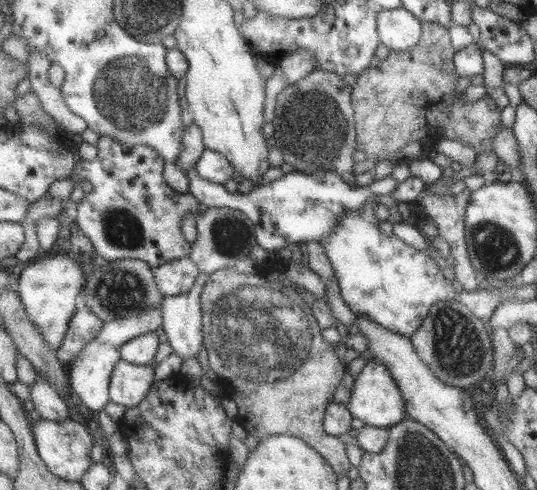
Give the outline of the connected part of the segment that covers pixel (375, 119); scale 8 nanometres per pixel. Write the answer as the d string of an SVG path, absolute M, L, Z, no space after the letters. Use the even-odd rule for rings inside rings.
M422 21L421 28L423 30L423 34L421 34L421 40L417 42L417 46L405 52L391 51L389 56L380 60L376 66L369 65L362 73L358 75L355 83L352 85L351 104L354 110L355 128L357 133L356 150L364 151L367 160L375 160L376 163L378 163L378 161L385 162L385 160L389 160L391 164L400 163L394 162L392 159L390 159L390 156L394 156L396 152L399 152L404 146L407 146L412 142L418 142L418 144L421 146L426 146L426 148L429 148L428 156L432 157L436 152L435 144L440 139L459 140L459 142L463 142L463 144L467 144L467 146L474 148L476 150L476 156L479 156L481 152L489 152L490 150L494 150L494 138L503 127L500 117L502 108L499 107L497 103L495 103L495 100L493 100L493 98L487 94L481 99L465 102L465 92L457 93L455 91L455 89L458 88L457 80L459 80L460 76L456 73L456 68L454 67L454 55L456 52L453 50L448 28L435 22L427 21Z

